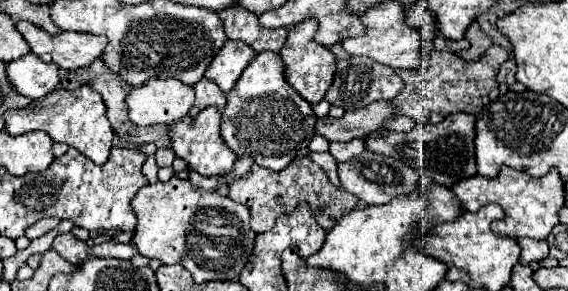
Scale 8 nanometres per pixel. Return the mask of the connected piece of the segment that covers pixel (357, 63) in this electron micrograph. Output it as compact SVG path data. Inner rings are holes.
M351 56L347 60L337 60L335 80L331 84L331 90L327 90L325 98L329 104L341 106L343 110L357 110L377 100L393 100L401 88L403 88L403 80L397 76L393 68L385 64L377 64L375 60L365 56Z

